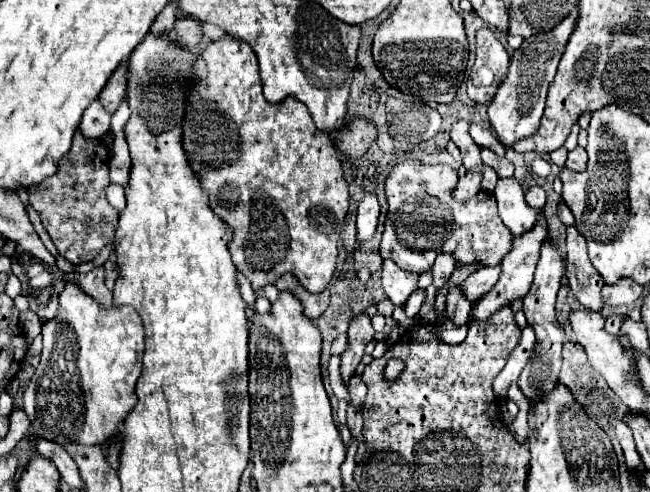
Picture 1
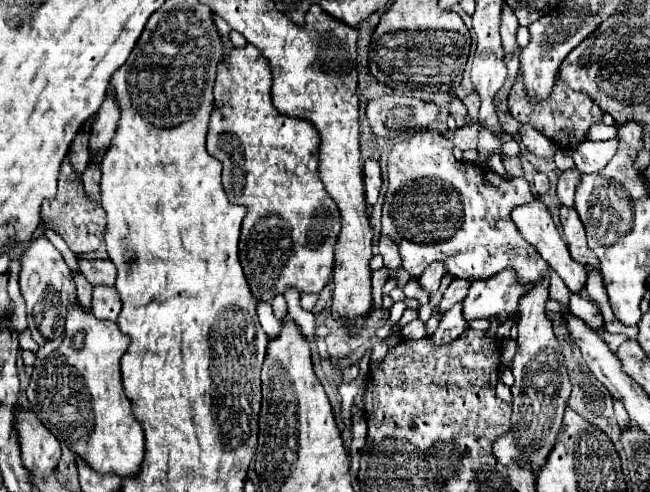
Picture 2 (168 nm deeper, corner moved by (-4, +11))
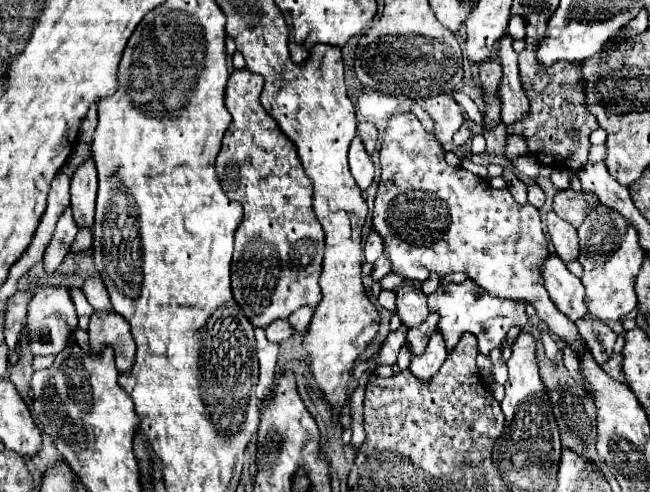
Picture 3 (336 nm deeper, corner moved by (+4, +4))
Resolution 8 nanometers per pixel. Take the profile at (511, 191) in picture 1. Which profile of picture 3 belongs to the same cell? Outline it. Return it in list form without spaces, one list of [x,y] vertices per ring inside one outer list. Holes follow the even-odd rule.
[[[549,254],[547,260],[543,262],[543,276],[545,276],[545,288],[551,296],[551,300],[555,302],[555,306],[571,320],[571,322],[577,322],[581,318],[585,318],[589,312],[587,312],[587,306],[585,306],[585,288],[581,284],[581,280],[577,276],[573,276],[567,268],[565,268],[565,262],[557,256],[557,254]]]

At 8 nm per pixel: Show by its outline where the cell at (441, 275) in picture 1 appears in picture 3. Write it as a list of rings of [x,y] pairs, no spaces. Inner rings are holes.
[[[403,284],[397,290],[397,316],[401,318],[401,324],[405,328],[413,328],[423,324],[423,320],[429,316],[427,310],[427,298],[421,292],[419,286],[413,284]]]

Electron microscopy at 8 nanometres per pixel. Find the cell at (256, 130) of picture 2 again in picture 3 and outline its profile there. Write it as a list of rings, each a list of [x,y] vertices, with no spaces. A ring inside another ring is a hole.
[[[235,70],[229,76],[229,84],[227,84],[227,90],[225,90],[225,106],[231,110],[233,122],[231,122],[229,130],[225,132],[223,148],[221,148],[219,156],[217,156],[217,174],[219,174],[223,190],[225,190],[225,194],[231,200],[239,202],[243,206],[243,212],[245,212],[243,220],[241,220],[237,232],[235,232],[235,252],[233,252],[233,264],[231,264],[231,288],[233,288],[233,298],[237,300],[237,304],[241,306],[241,310],[245,312],[245,316],[251,320],[251,324],[255,328],[265,328],[265,326],[269,326],[275,320],[285,320],[285,318],[289,318],[289,314],[293,314],[301,306],[315,308],[319,304],[319,300],[323,296],[321,296],[321,288],[319,288],[317,280],[321,276],[321,260],[323,260],[323,246],[325,246],[323,228],[317,222],[313,206],[311,206],[311,202],[313,202],[313,184],[311,184],[311,180],[307,178],[307,174],[305,174],[305,170],[301,166],[301,160],[299,160],[299,156],[295,152],[295,144],[291,144],[291,140],[287,140],[287,136],[283,136],[283,132],[279,132],[279,124],[275,124],[275,120],[263,110],[263,106],[259,102],[261,90],[263,90],[263,78],[251,74],[249,70]]]

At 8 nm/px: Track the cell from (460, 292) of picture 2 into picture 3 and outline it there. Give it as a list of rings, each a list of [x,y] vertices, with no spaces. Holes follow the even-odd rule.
[[[433,312],[433,314],[427,316],[427,320],[419,328],[411,328],[407,332],[407,342],[405,344],[407,344],[409,352],[411,352],[411,358],[419,356],[427,348],[427,340],[431,338],[431,334],[435,330],[435,324],[437,324],[437,314]]]

